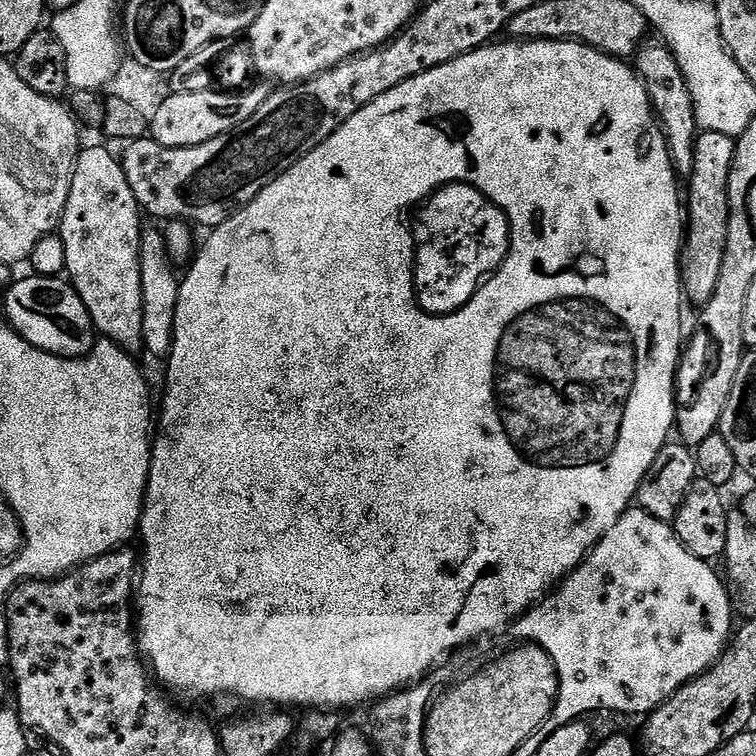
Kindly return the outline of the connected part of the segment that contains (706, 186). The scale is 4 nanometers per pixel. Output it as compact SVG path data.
M700 132L694 146L692 175L686 180L686 235L682 241L682 292L695 306L710 302L718 273L722 270L722 254L726 254L728 233L728 183L734 162L736 140L726 134Z

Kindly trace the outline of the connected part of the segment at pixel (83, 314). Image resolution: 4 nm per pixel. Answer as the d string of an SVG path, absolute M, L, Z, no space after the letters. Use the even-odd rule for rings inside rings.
M28 274L25 280L17 279L3 293L3 319L30 346L67 360L78 360L88 356L96 347L98 333L86 310L86 302L78 298L71 283L60 276L37 276ZM16 284L16 285L15 285Z

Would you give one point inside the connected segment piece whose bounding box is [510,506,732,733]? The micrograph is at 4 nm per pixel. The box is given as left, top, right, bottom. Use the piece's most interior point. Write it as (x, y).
(639, 618)

